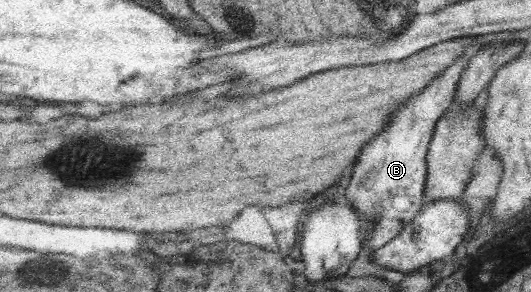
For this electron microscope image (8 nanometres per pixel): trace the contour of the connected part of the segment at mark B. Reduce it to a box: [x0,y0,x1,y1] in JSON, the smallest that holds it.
[345,56,470,249]

